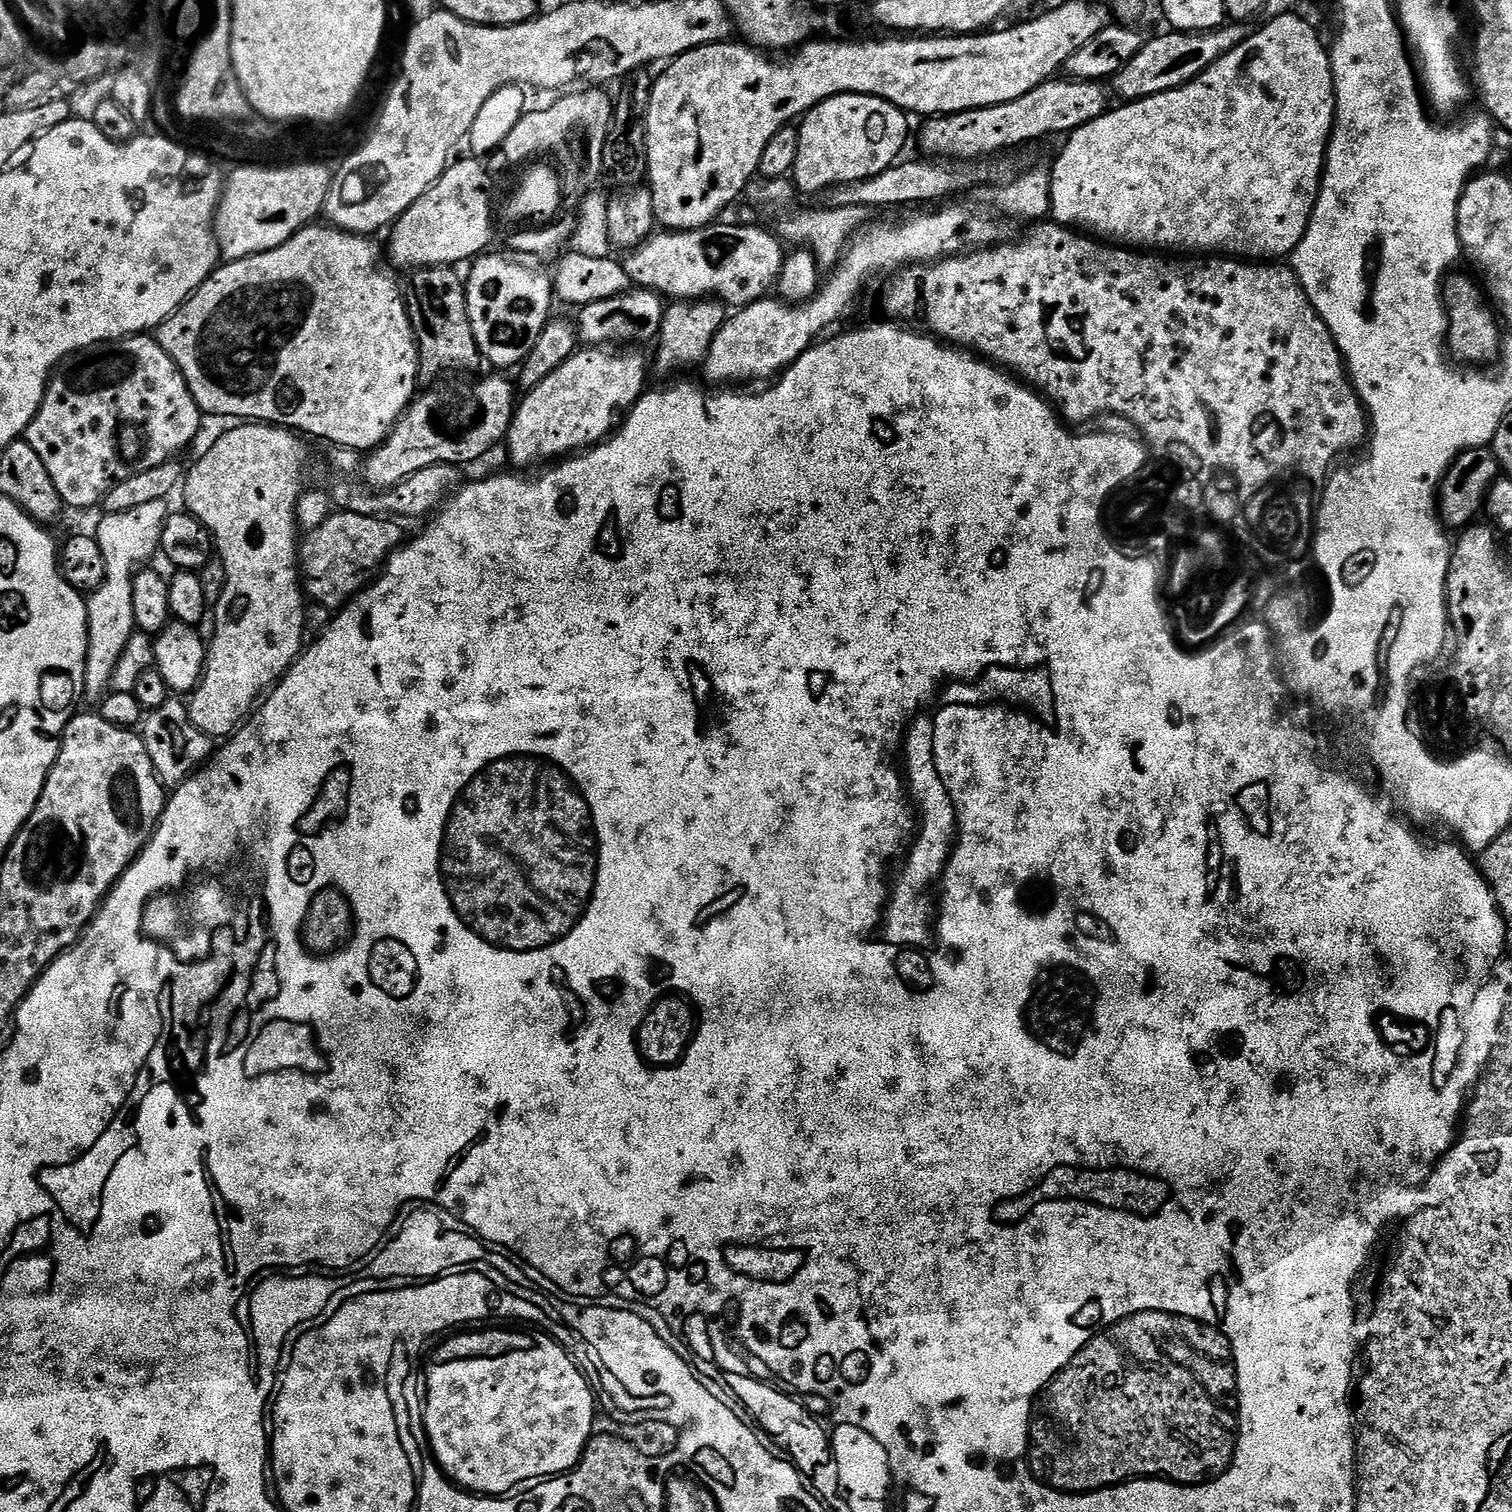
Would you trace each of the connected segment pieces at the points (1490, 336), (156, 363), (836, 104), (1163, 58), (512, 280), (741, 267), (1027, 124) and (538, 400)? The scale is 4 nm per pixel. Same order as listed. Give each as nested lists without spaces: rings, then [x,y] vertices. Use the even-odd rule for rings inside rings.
[[[1452,274],[1445,279],[1442,285],[1444,310],[1448,314],[1446,348],[1453,357],[1457,356],[1455,359],[1461,365],[1484,366],[1480,364],[1486,363],[1487,360],[1495,361],[1502,351],[1501,325],[1498,323],[1497,313],[1493,311],[1486,299],[1481,285],[1475,279],[1473,280],[1468,276]],[[1496,320],[1498,325],[1496,325]]]
[[[151,335],[125,336],[123,340],[110,340],[107,344],[97,344],[94,348],[85,348],[69,356],[57,367],[48,381],[48,389],[44,395],[38,414],[30,422],[26,439],[34,446],[38,458],[46,466],[46,474],[54,478],[54,486],[58,486],[58,494],[65,505],[71,508],[90,508],[103,503],[103,500],[119,482],[130,475],[127,463],[120,457],[117,445],[121,424],[145,426],[146,456],[152,462],[164,462],[176,451],[184,448],[200,432],[202,413],[192,391],[188,389],[182,370],[162,350],[162,346]]]
[[[847,92],[841,96],[826,98],[821,104],[815,104],[811,110],[804,113],[798,128],[798,158],[790,173],[795,187],[801,193],[827,193],[837,186],[856,184],[859,180],[869,180],[871,176],[882,174],[882,170],[892,167],[901,159],[900,151],[908,140],[908,120],[910,121],[909,113],[903,112],[898,106],[866,94]]]
[[[1228,22],[1209,32],[1177,32],[1165,31],[1165,36],[1145,39],[1142,50],[1118,70],[1118,74],[1111,77],[1110,88],[1116,92],[1124,102],[1150,98],[1154,94],[1169,92],[1175,88],[1186,86],[1194,78],[1198,78],[1218,58],[1230,54],[1243,40],[1250,35],[1249,25],[1244,22]]]
[[[481,254],[471,261],[472,273],[466,276],[468,313],[481,357],[496,367],[493,369],[515,369],[538,346],[538,334],[553,315],[554,280],[516,260],[492,255]]]
[[[720,223],[691,230],[657,231],[645,244],[629,251],[625,255],[628,257],[623,257],[626,274],[637,289],[651,290],[664,298],[675,297],[680,302],[715,297],[725,305],[733,304],[733,309],[739,310],[755,300],[765,299],[780,276],[786,255],[785,245],[775,235],[772,237],[760,228],[739,228],[736,224]]]
[[[1053,78],[1042,86],[1006,102],[989,108],[975,108],[956,112],[952,116],[938,116],[927,121],[920,132],[920,144],[928,152],[937,152],[937,157],[952,162],[980,162],[983,156],[992,156],[1003,148],[1016,148],[1043,136],[1056,136],[1059,132],[1071,134],[1082,126],[1094,122],[1109,111],[1110,92],[1103,83],[1094,80]]]
[[[588,346],[585,347],[583,350],[578,350],[576,351],[576,353],[574,353],[574,355],[572,355],[572,357],[569,358],[569,360],[567,360],[566,362],[562,362],[562,366],[558,366],[558,370],[554,370],[554,374],[550,374],[550,378],[546,378],[543,382],[541,382],[541,384],[534,389],[531,389],[531,391],[529,391],[527,393],[528,396],[523,399],[521,399],[519,401],[518,407],[516,409],[516,414],[515,416],[512,417],[512,425],[508,427],[508,438],[506,441],[506,449],[508,448],[508,456],[510,459],[513,460],[514,463],[517,464],[518,467],[520,468],[528,468],[531,466],[531,464],[540,464],[543,462],[543,460],[552,460],[555,461],[557,458],[564,458],[567,457],[569,454],[576,454],[579,453],[581,450],[587,450],[607,439],[609,439],[609,437],[611,437],[613,435],[613,433],[615,433],[617,431],[618,425],[621,423],[621,421],[623,421],[625,419],[625,417],[627,417],[628,413],[632,411],[632,407],[634,407],[636,405],[636,401],[640,399],[641,396],[644,395],[645,391],[646,391],[646,385],[644,385],[644,383],[647,382],[648,380],[648,372],[649,372],[649,376],[650,376],[650,360],[648,357],[648,360],[646,357],[643,356],[642,353],[640,352],[620,352],[617,354],[617,356],[615,356],[614,353],[612,352],[604,352],[604,351],[608,351],[608,350],[601,350],[599,347],[596,346]]]

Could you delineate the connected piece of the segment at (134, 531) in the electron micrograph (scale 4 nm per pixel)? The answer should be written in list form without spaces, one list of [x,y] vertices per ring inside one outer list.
[[[167,501],[146,503],[137,509],[106,514],[95,529],[94,535],[102,547],[103,556],[108,563],[108,574],[102,586],[87,599],[88,606],[88,660],[84,680],[87,701],[99,703],[111,685],[115,668],[129,647],[135,633],[133,618],[133,578],[156,552],[164,533],[165,522],[170,515]]]

